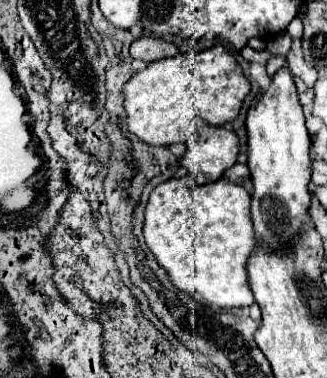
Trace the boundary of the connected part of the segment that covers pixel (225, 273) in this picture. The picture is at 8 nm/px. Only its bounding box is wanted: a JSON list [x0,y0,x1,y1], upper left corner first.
[142,176,256,310]

